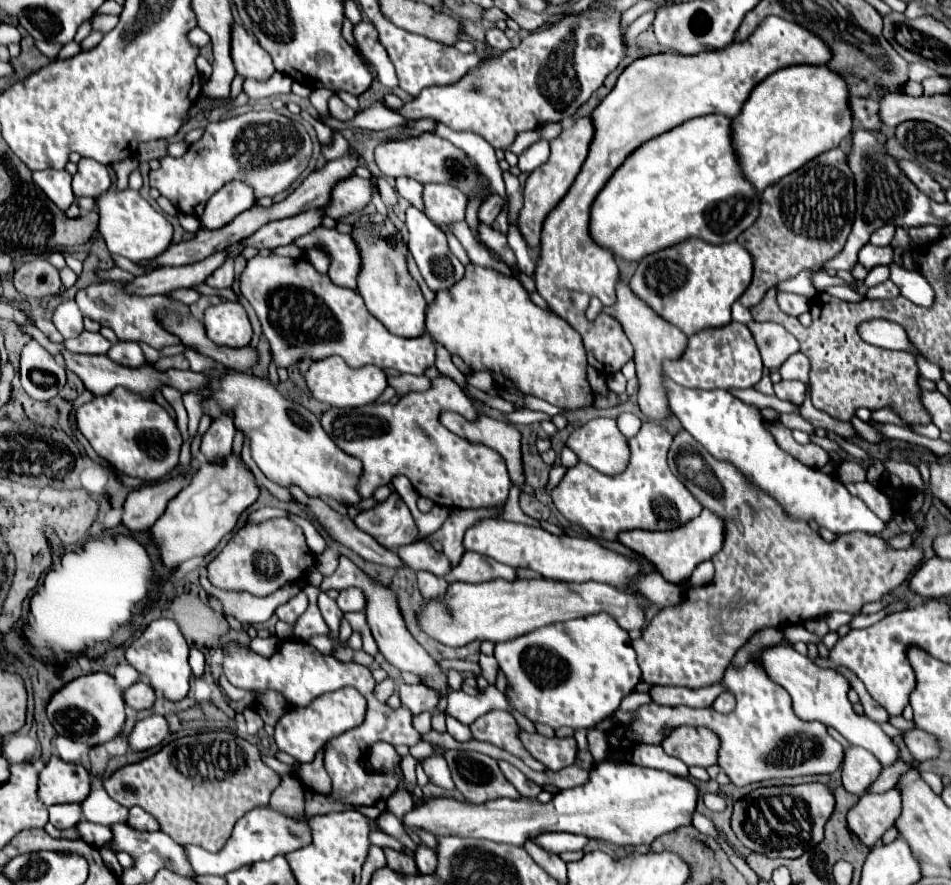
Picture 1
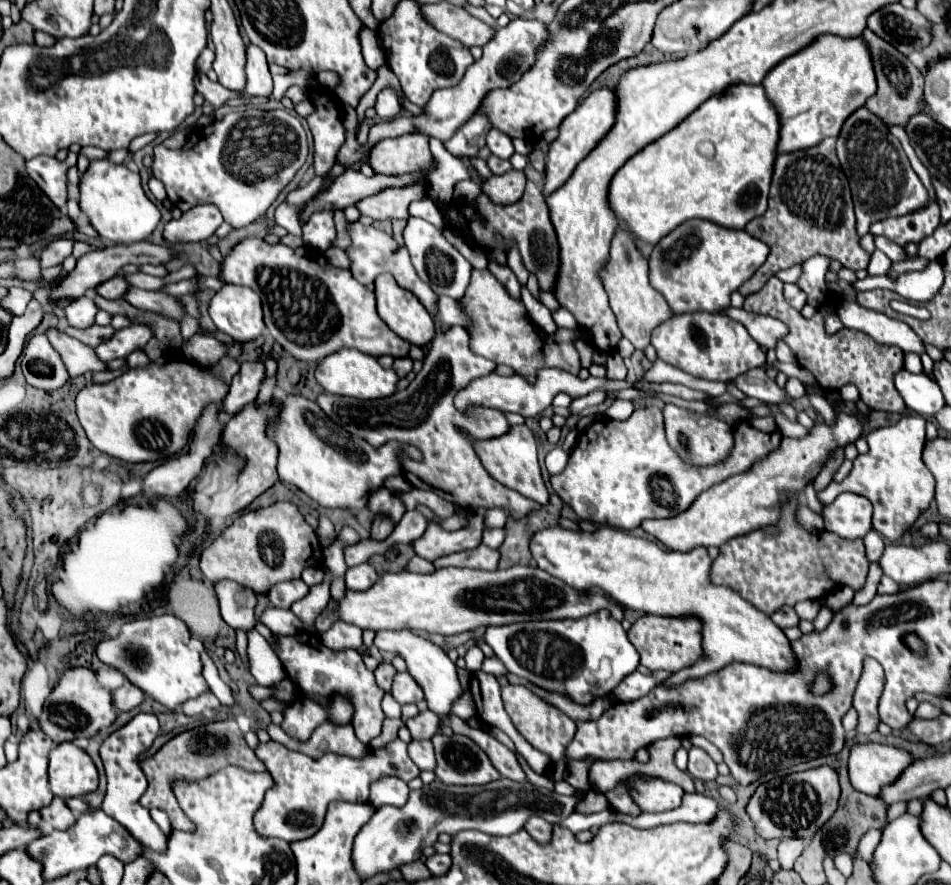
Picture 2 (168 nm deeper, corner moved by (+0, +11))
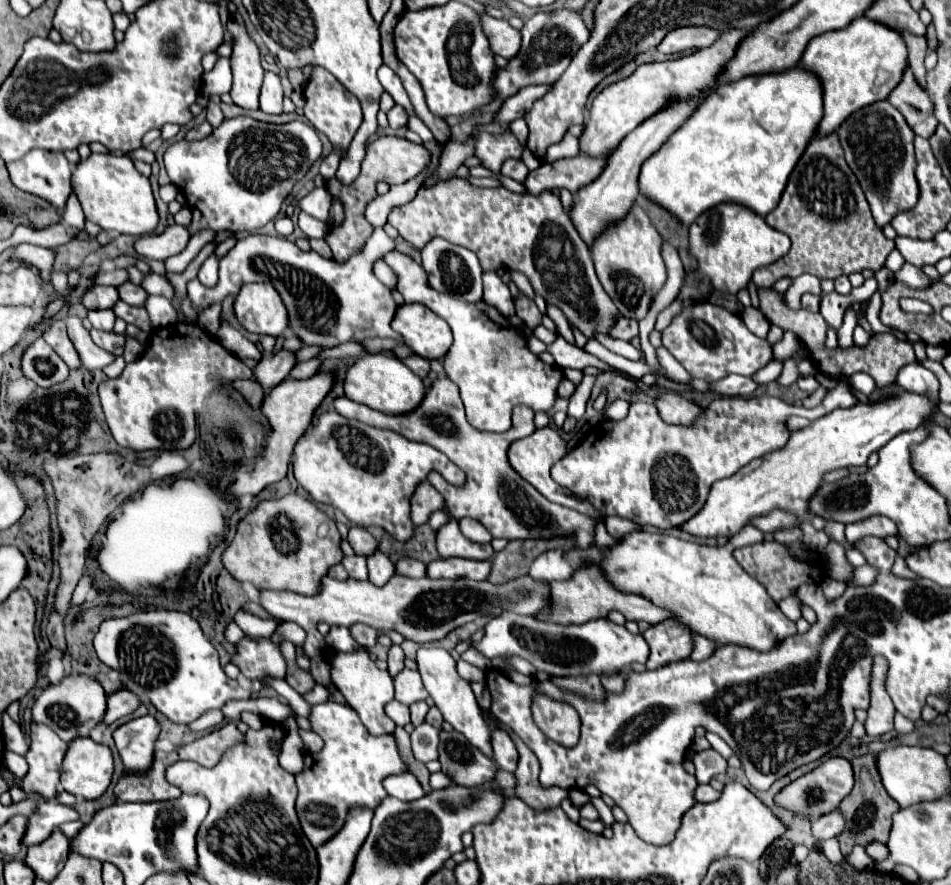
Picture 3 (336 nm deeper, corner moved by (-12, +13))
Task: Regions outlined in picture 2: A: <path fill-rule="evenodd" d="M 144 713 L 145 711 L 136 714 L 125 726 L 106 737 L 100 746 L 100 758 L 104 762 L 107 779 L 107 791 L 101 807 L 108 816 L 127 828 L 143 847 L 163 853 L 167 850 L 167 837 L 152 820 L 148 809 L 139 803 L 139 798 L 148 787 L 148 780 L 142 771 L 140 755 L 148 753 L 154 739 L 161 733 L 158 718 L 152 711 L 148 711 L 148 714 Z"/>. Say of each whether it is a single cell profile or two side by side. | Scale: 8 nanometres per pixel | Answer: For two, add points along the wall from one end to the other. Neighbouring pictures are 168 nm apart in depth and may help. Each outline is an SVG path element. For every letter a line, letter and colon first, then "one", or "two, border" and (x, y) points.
A: one

